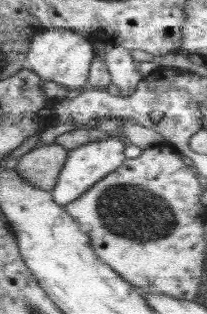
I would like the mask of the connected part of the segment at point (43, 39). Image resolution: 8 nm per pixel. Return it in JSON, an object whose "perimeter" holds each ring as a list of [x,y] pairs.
{"perimeter":[[[44,29],[34,36],[30,43],[23,68],[30,68],[51,87],[61,84],[67,87],[67,90],[83,90],[88,82],[92,59],[96,58],[98,53],[97,48],[76,32],[69,29]]]}

